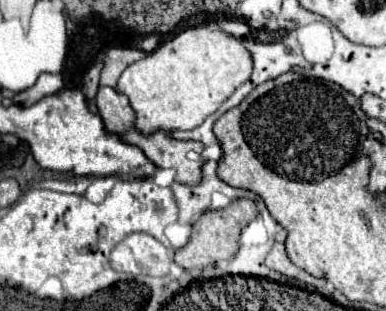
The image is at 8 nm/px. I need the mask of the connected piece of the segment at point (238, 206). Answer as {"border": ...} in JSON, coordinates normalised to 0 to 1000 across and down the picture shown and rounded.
{"border":[[[642,633],[601,646],[591,666],[570,678],[528,678],[518,704],[497,723],[492,781],[456,807],[451,839],[482,871],[492,871],[492,865],[528,865],[575,833],[601,833],[617,814],[617,762],[622,762],[627,730],[642,723],[653,704],[663,704],[663,691],[668,691],[663,646]]]}

